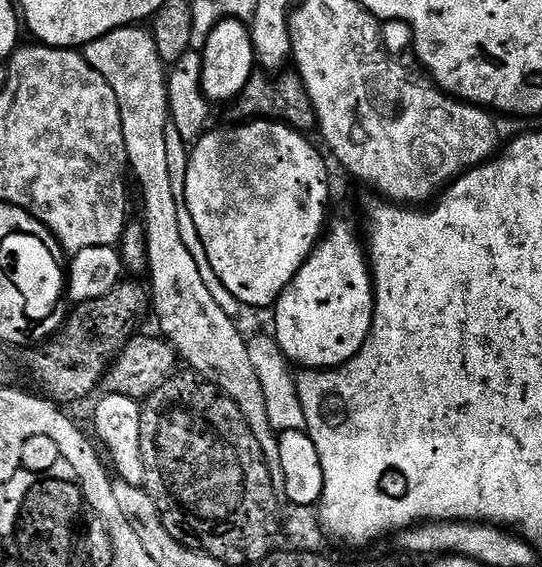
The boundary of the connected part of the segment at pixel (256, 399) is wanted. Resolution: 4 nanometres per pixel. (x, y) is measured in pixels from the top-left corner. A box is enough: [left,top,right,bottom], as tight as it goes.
[84,25,284,491]

